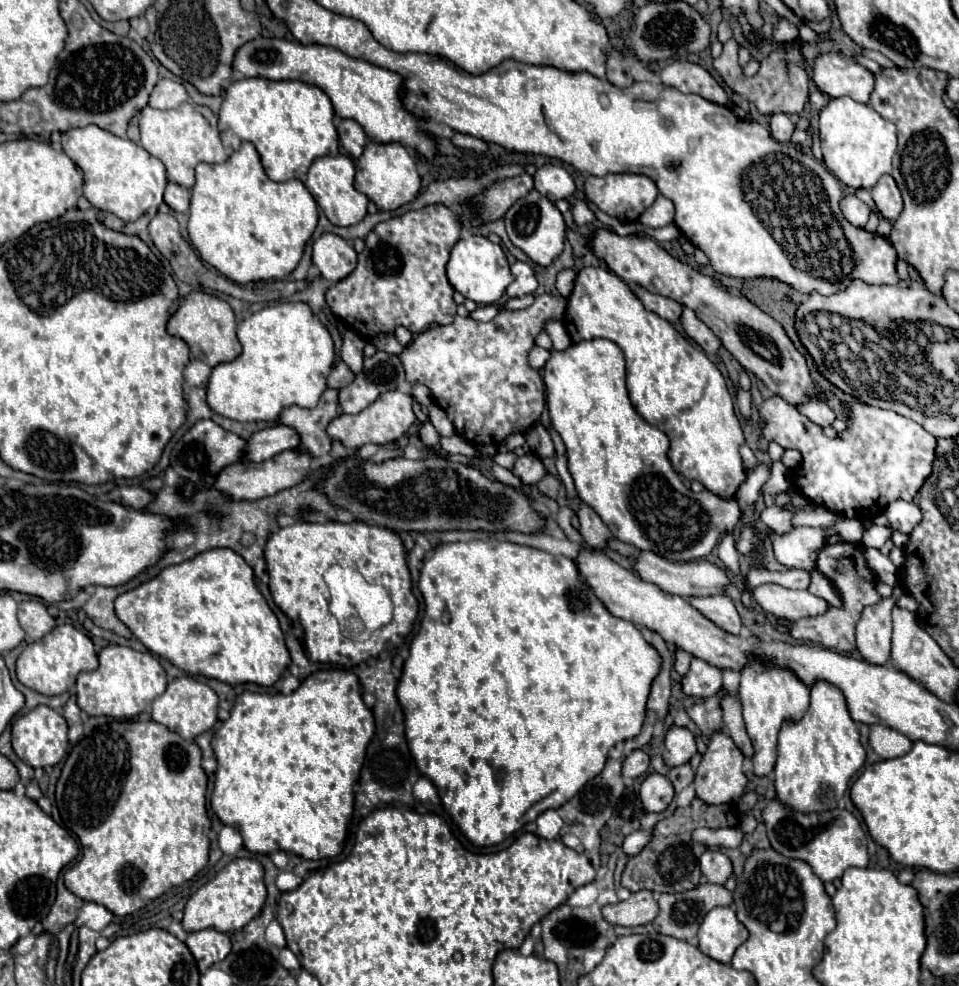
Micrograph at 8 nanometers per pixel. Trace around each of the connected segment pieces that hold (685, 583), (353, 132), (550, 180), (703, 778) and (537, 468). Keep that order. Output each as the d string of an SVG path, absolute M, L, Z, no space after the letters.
M640 552L638 556L632 558L632 566L634 570L638 572L638 576L644 580L644 582L652 582L656 584L658 588L662 588L664 592L668 594L678 594L682 598L688 598L688 596L712 596L712 594L722 594L724 592L724 586L730 582L728 574L706 562L706 560L694 560L694 562L670 562L654 552Z
M336 118L336 130L340 136L340 144L342 148L352 156L358 158L368 142L362 126L354 120L344 120L344 118Z
M554 164L542 166L534 174L534 184L542 196L546 196L548 200L554 200L554 202L572 196L576 190L576 184L574 184L574 178L570 176L570 172L562 166L554 166Z
M716 732L710 738L708 750L704 752L704 758L702 758L702 762L700 762L698 770L696 770L696 778L694 778L696 796L706 804L738 802L740 796L744 794L744 788L746 788L746 776L742 772L742 762L744 762L744 756L736 748L732 738L726 736L724 732Z
M526 454L516 458L512 474L518 476L522 480L522 484L536 484L542 480L542 476L546 474L542 460L536 454Z

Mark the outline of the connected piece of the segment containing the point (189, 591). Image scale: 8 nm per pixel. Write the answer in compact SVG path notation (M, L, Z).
M214 548L214 550L206 550L182 564L176 564L176 566L168 566L164 568L156 578L152 578L150 582L130 590L130 592L124 592L118 596L116 600L116 616L130 628L130 632L152 652L152 654L158 654L162 658L166 658L168 662L172 662L174 666L182 668L184 672L192 674L192 676L206 676L206 678L216 678L220 682L226 682L226 684L260 684L260 686L272 686L280 676L282 672L288 668L290 664L290 654L288 654L288 648L284 644L284 634L280 630L280 624L278 624L278 618L274 616L274 612L270 610L270 606L266 604L264 596L260 594L260 590L256 588L254 584L254 572L252 568L242 560L242 556L238 556L234 550L230 548Z

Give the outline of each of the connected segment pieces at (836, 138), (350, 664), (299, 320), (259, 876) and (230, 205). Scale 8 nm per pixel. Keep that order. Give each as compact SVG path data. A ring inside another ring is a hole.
M850 96L832 98L820 110L820 140L824 164L848 188L870 190L880 176L890 174L892 156L896 154L896 126L882 118L868 104L858 104Z
M294 522L292 526L284 526L270 536L270 542L264 548L266 570L270 576L270 592L276 606L290 616L292 622L300 622L304 630L304 648L310 660L338 664L342 668L354 668L356 664L378 656L386 646L400 646L404 638L412 632L412 624L418 614L418 602L412 594L410 570L406 566L406 550L400 538L388 530L378 526L368 526L364 522L340 524L312 524L312 522ZM332 564L356 564L364 580L372 584L380 584L390 592L394 618L386 628L376 630L368 640L356 642L346 638L340 632L338 620L328 610L328 586L324 584L324 574Z
M284 302L262 308L238 324L238 338L244 348L242 354L234 362L218 364L212 368L206 392L208 404L214 412L238 422L272 422L278 420L280 412L292 404L302 408L314 408L318 404L334 364L334 342L326 326L312 314L306 302Z
M252 858L232 860L224 870L216 874L214 880L198 888L196 894L184 906L182 926L186 932L198 932L206 928L214 928L218 932L234 932L244 928L252 918L256 918L266 900L264 886L264 868L260 862Z
M242 142L222 164L196 166L188 222L190 242L204 262L238 284L288 276L298 266L316 222L318 206L306 186L300 180L270 180L250 142Z

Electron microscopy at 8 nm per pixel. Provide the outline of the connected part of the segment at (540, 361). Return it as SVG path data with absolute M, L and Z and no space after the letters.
M534 346L534 348L530 350L530 354L528 354L528 362L530 362L530 366L536 368L536 370L544 368L544 364L546 364L548 358L550 358L550 350L540 348L540 346Z

